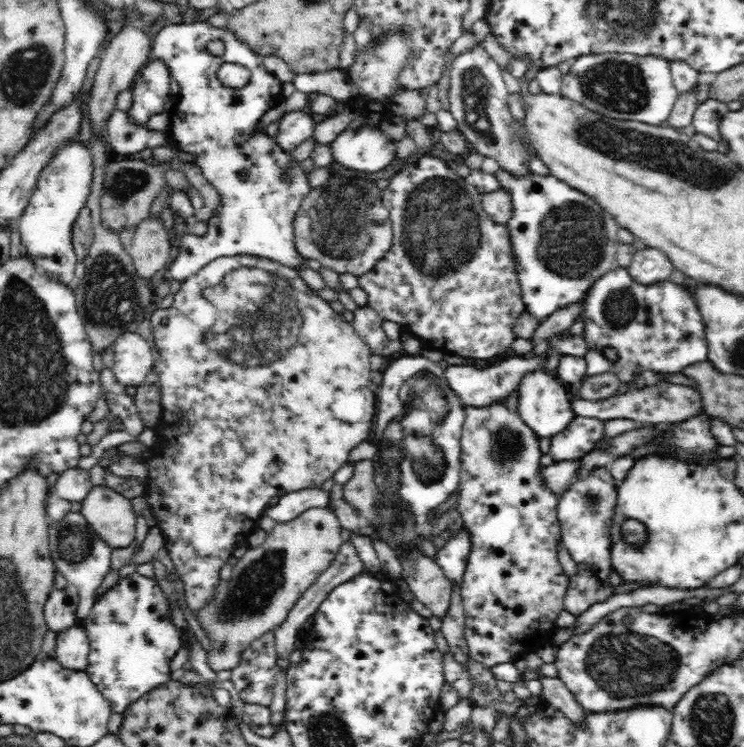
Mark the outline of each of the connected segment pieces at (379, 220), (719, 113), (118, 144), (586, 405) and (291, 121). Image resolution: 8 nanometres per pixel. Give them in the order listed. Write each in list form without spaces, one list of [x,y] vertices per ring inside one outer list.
[[[341,173],[333,174],[322,188],[311,189],[293,219],[293,231],[295,247],[304,259],[316,260],[338,274],[350,273],[358,277],[373,270],[393,242],[391,222],[382,206],[382,192],[378,186],[370,180],[344,177]]]
[[[708,98],[704,103],[697,106],[691,124],[696,129],[696,133],[706,135],[721,143],[720,124],[722,124],[723,116],[727,112],[728,105],[726,103]]]
[[[120,109],[110,116],[106,132],[106,141],[116,157],[140,153],[145,149],[170,147],[168,132],[152,131],[146,125],[138,125]]]
[[[657,383],[654,386],[643,386],[636,391],[614,395],[602,402],[589,402],[577,397],[571,404],[574,416],[596,418],[602,422],[617,418],[632,419],[640,425],[670,424],[688,420],[694,414],[703,412],[701,398],[696,389],[680,385]]]
[[[296,110],[287,112],[280,122],[280,130],[275,138],[275,143],[283,151],[292,152],[306,140],[312,139],[319,118],[312,113]]]

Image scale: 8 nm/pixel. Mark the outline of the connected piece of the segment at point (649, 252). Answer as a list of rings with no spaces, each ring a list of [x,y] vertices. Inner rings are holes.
[[[646,247],[636,251],[629,267],[630,276],[643,285],[667,281],[673,271],[673,265],[664,252]]]

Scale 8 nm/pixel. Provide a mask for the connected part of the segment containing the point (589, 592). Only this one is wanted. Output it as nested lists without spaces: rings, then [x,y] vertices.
[[[608,466],[594,468],[588,474],[582,474],[558,499],[557,517],[561,528],[561,542],[578,566],[576,573],[570,576],[565,601],[565,610],[576,619],[589,610],[592,605],[604,603],[615,594],[615,586],[608,581],[613,570],[611,561],[611,524],[617,505],[617,482]]]

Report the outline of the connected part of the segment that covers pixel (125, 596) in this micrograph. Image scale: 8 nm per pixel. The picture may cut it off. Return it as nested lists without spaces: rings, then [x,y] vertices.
[[[132,573],[120,584],[112,587],[104,594],[100,602],[96,602],[88,611],[90,618],[96,622],[80,621],[90,642],[90,655],[87,674],[96,689],[104,695],[110,703],[113,712],[123,713],[126,708],[154,688],[161,687],[176,678],[176,674],[169,668],[174,656],[185,646],[184,632],[178,632],[176,626],[170,622],[168,602],[164,592],[160,589],[156,579]]]

